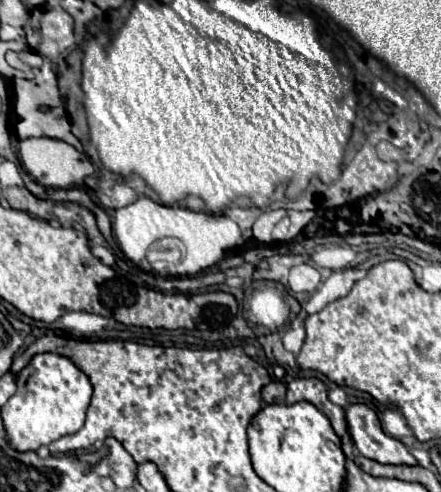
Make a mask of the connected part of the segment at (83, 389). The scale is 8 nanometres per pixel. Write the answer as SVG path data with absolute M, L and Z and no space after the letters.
M37 353L17 375L17 391L3 405L3 423L11 447L17 451L37 451L41 445L71 435L83 427L93 395L89 377L65 355Z

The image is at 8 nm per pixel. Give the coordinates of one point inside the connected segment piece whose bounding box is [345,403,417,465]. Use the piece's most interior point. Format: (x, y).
(362, 423)

